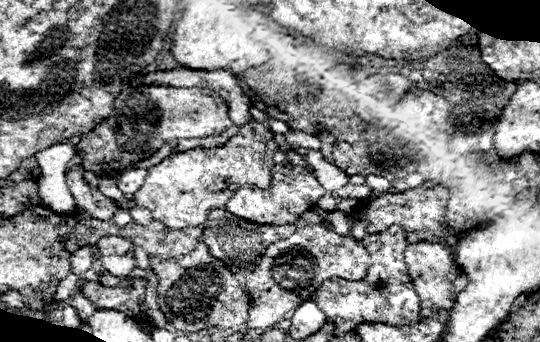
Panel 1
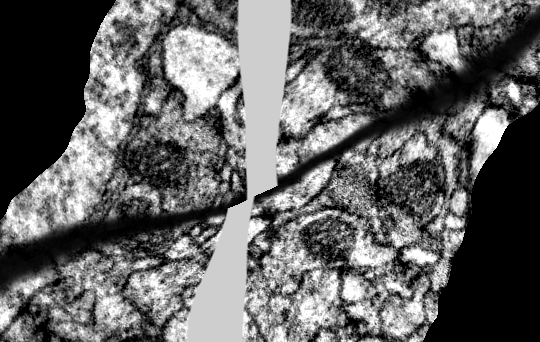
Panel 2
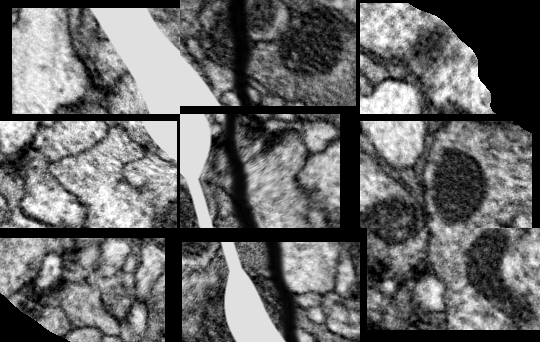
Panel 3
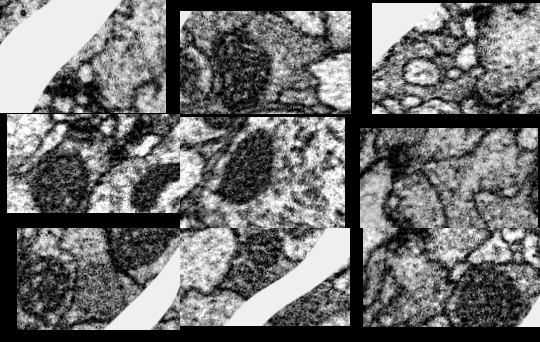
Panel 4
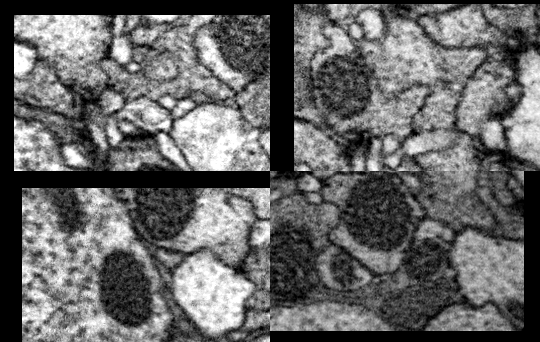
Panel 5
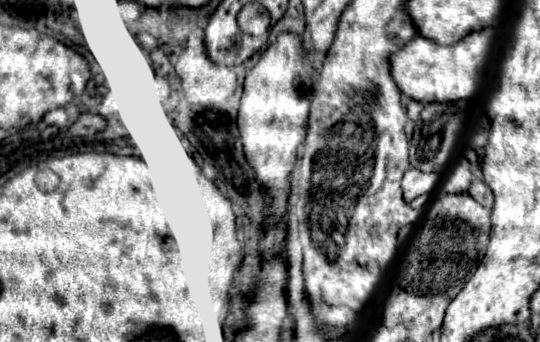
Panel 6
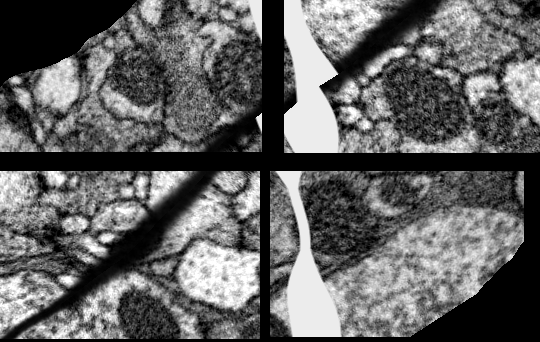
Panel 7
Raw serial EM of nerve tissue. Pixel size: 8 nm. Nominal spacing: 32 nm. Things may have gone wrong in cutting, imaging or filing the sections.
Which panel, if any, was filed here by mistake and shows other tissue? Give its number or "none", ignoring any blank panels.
6

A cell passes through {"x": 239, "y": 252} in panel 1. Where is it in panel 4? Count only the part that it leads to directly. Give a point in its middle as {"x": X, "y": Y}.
{"x": 102, "y": 293}

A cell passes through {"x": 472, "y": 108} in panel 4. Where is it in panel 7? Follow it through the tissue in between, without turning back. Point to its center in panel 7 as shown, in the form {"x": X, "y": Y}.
{"x": 74, "y": 224}

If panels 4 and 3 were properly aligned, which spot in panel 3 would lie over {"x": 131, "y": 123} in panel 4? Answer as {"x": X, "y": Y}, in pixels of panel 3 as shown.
{"x": 406, "y": 305}

